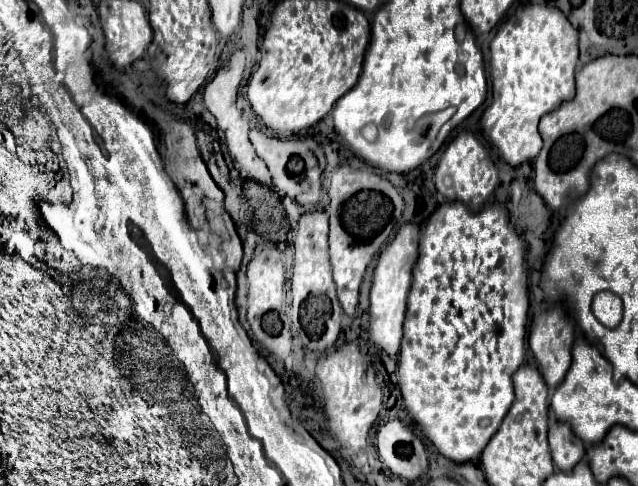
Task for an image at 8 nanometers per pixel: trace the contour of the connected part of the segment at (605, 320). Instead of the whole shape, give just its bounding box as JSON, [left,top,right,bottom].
[592,291,622,327]

